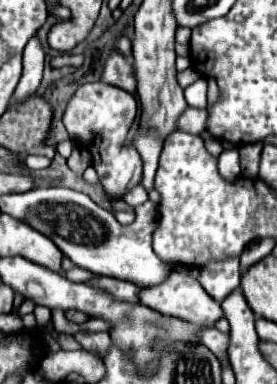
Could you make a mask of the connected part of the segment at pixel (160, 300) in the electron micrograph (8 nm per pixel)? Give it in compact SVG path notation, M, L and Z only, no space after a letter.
M171 272L171 276L155 286L155 288L143 288L143 292L139 294L141 304L149 306L151 310L163 314L163 316L171 316L171 318L179 318L179 320L187 320L189 324L197 324L197 326L215 326L217 320L223 318L223 308L217 300L213 300L205 288L191 276L185 274L177 274Z

